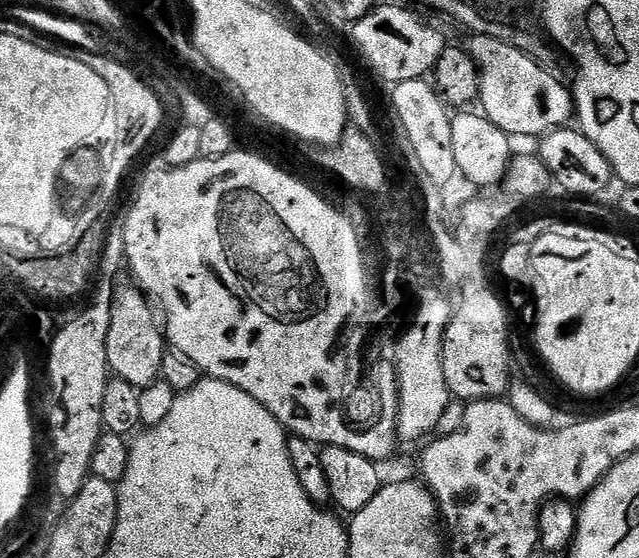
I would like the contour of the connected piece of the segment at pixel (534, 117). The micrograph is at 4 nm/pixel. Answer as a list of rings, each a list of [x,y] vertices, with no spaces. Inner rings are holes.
[[[476,34],[470,39],[469,53],[479,70],[478,105],[482,113],[497,129],[509,136],[515,134],[535,134],[542,136],[548,131],[563,128],[573,118],[573,94],[551,75],[552,71],[542,66],[535,58],[501,44],[489,36]]]

